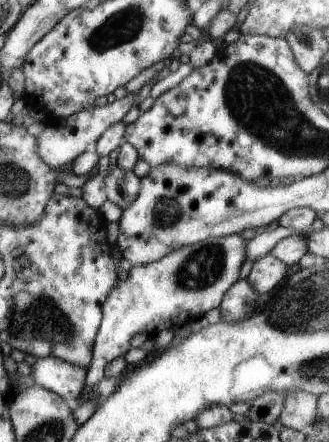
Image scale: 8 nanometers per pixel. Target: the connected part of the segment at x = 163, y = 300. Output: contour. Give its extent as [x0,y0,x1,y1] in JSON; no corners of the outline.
[72,234,246,426]

